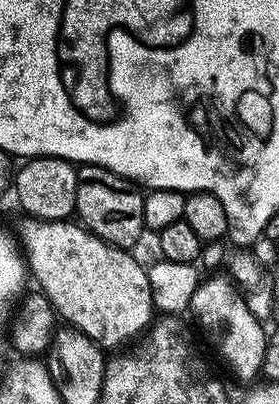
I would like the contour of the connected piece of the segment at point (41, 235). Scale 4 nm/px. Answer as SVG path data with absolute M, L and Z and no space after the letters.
M30 217L22 221L23 228L17 231L17 235L21 240L22 250L25 252L25 262L34 282L35 279L39 282L38 290L47 296L58 318L64 324L85 333L94 343L104 349L119 347L122 343L137 338L139 334L142 336L152 326L151 314L155 315L157 310L151 296L150 281L147 276L148 268L144 264L139 264L131 256L130 250L114 247L113 244L98 239L92 231L88 231L86 227L75 221L66 219L49 221Z

